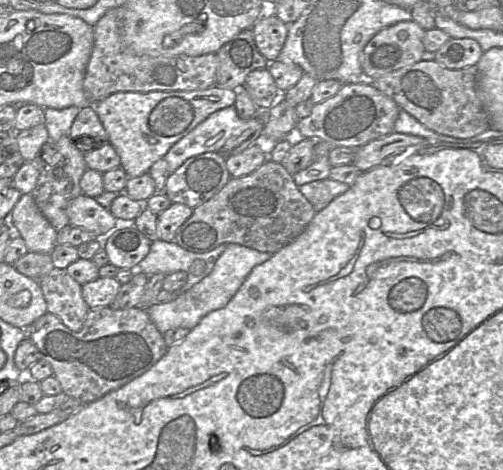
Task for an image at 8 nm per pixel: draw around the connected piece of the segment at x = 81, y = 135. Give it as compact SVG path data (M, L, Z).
M94 105L80 108L70 128L69 136L83 152L93 150L95 146L108 142L108 134L95 111Z

